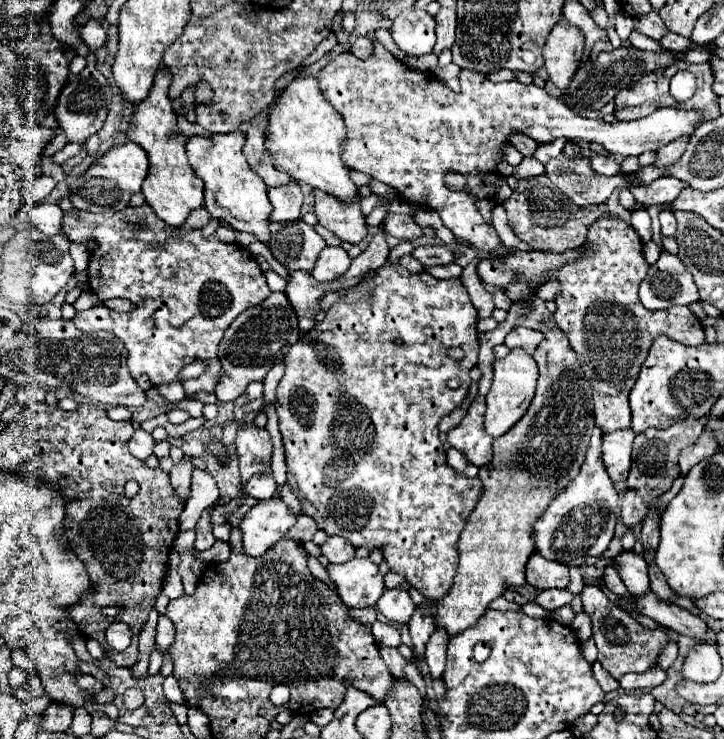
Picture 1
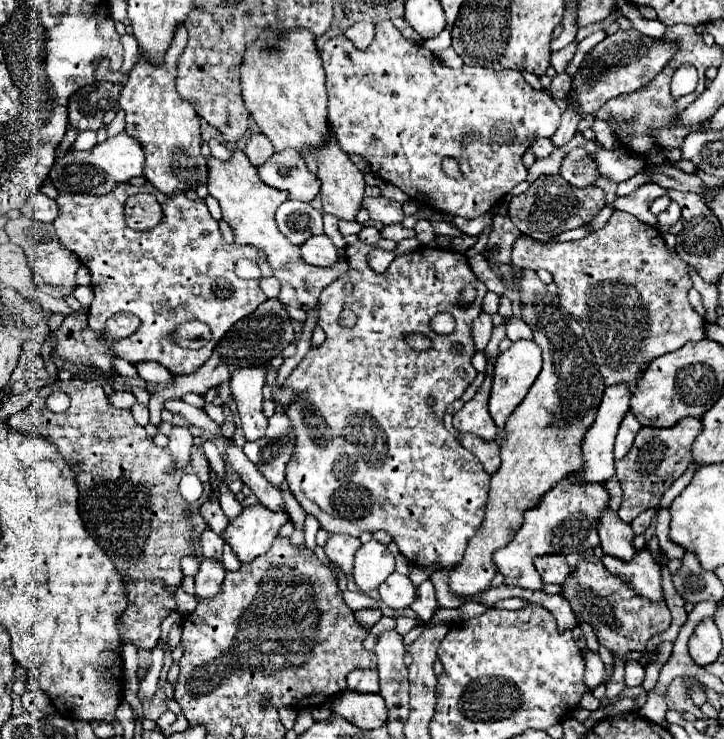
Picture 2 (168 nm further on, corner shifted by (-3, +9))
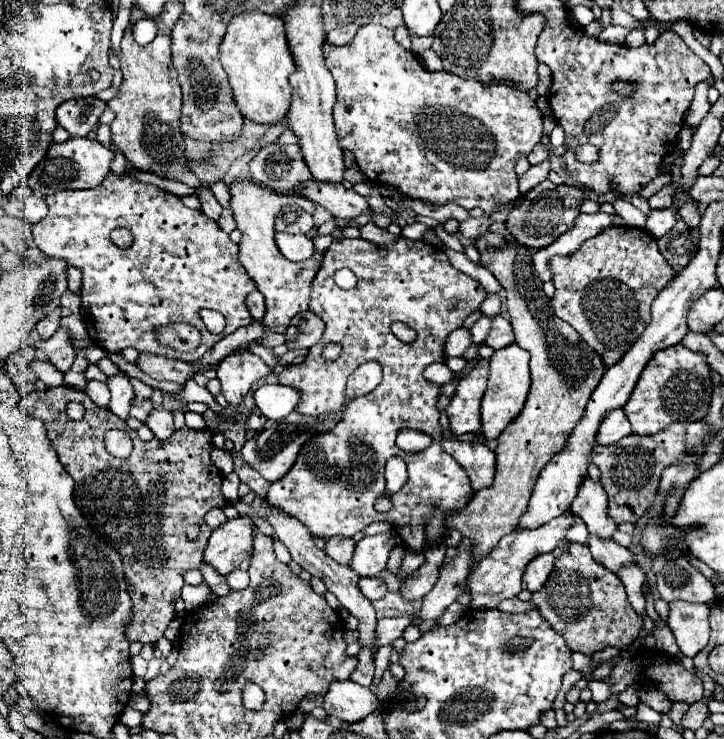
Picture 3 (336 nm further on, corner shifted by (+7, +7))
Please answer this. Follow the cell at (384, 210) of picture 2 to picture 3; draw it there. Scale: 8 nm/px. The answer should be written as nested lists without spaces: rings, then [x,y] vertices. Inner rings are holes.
[[[308,181],[308,185],[300,189],[300,195],[320,203],[338,219],[356,219],[362,213],[370,213],[366,197],[346,189],[344,185],[316,185],[316,181]]]

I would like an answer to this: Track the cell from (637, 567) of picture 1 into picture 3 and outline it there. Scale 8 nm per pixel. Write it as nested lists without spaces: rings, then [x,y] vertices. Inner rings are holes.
[[[586,477],[584,485],[580,485],[580,493],[576,495],[570,507],[574,515],[578,515],[586,523],[590,535],[610,539],[618,529],[618,525],[608,515],[608,503],[602,485],[590,481],[590,477]]]

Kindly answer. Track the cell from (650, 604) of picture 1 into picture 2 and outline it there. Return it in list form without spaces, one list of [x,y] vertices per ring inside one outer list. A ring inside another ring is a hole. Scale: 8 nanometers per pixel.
[[[648,549],[638,551],[630,563],[622,563],[622,559],[610,559],[610,555],[602,557],[604,567],[624,579],[638,595],[650,601],[664,601],[660,587],[660,565],[654,561]]]

